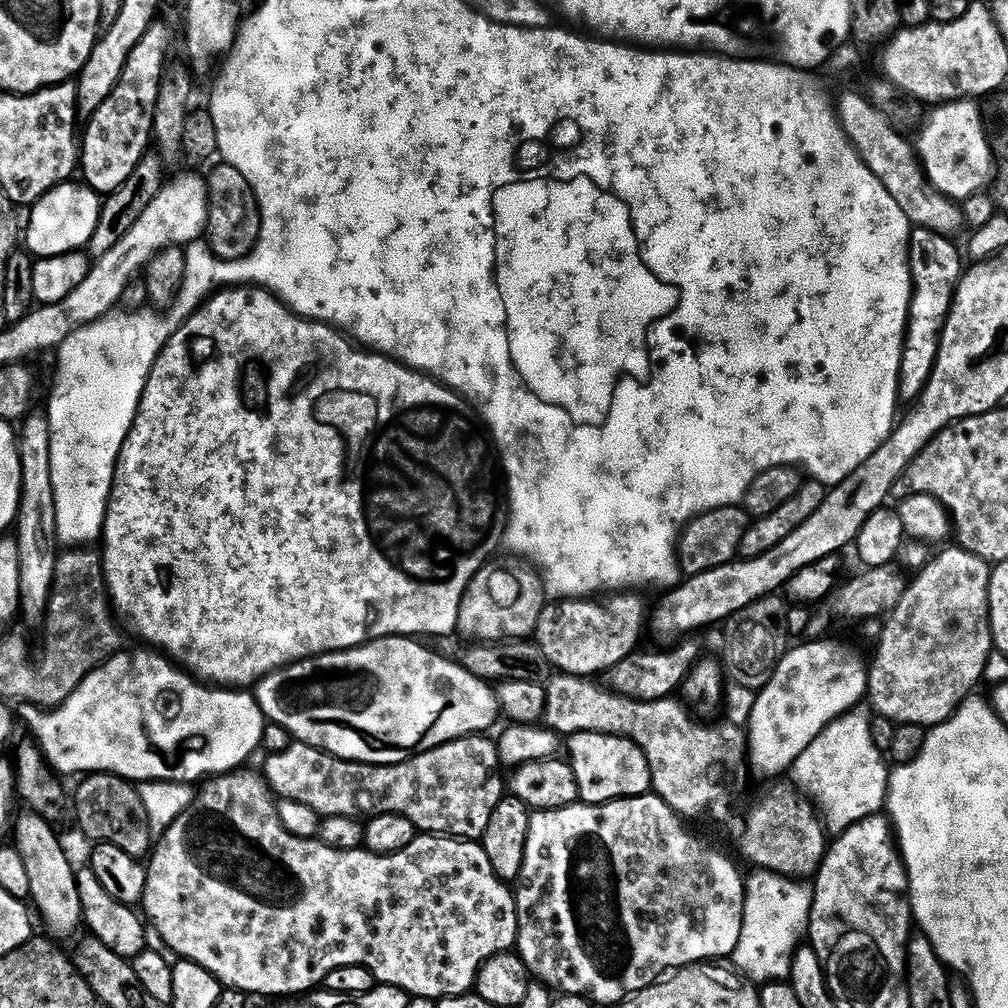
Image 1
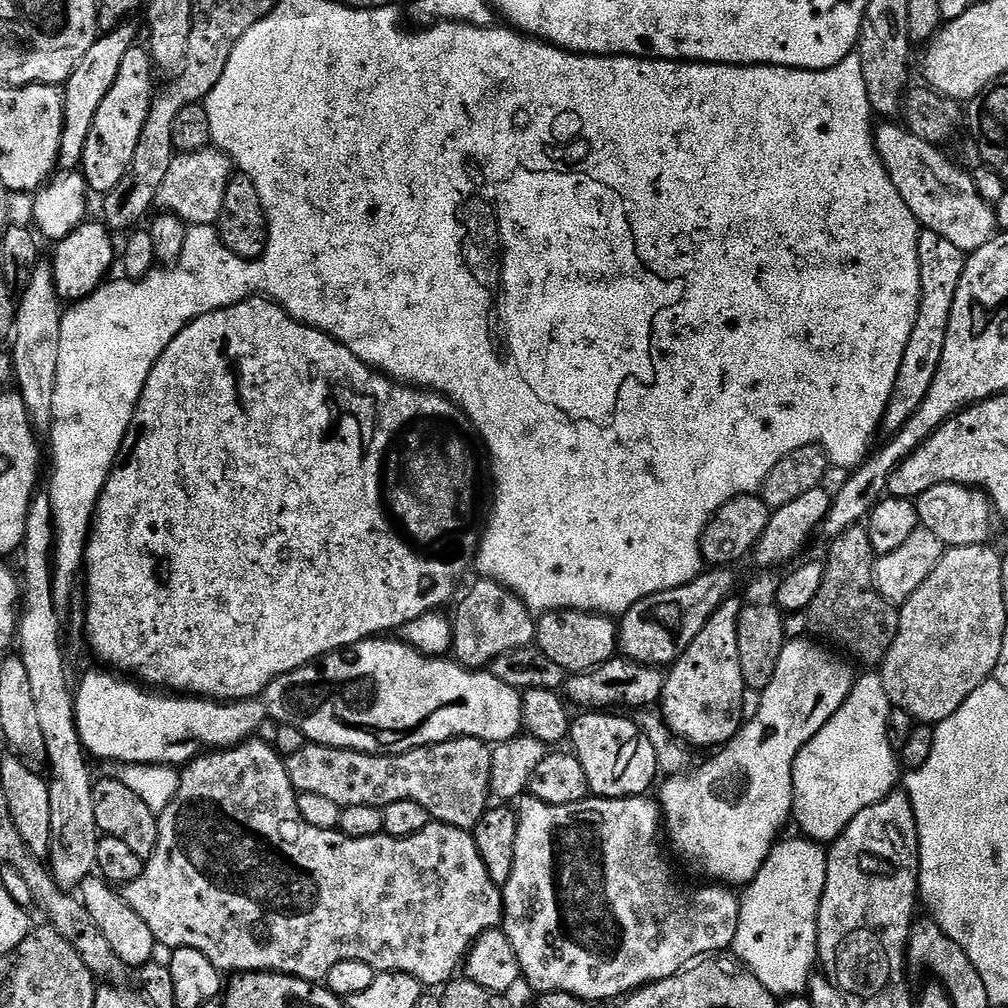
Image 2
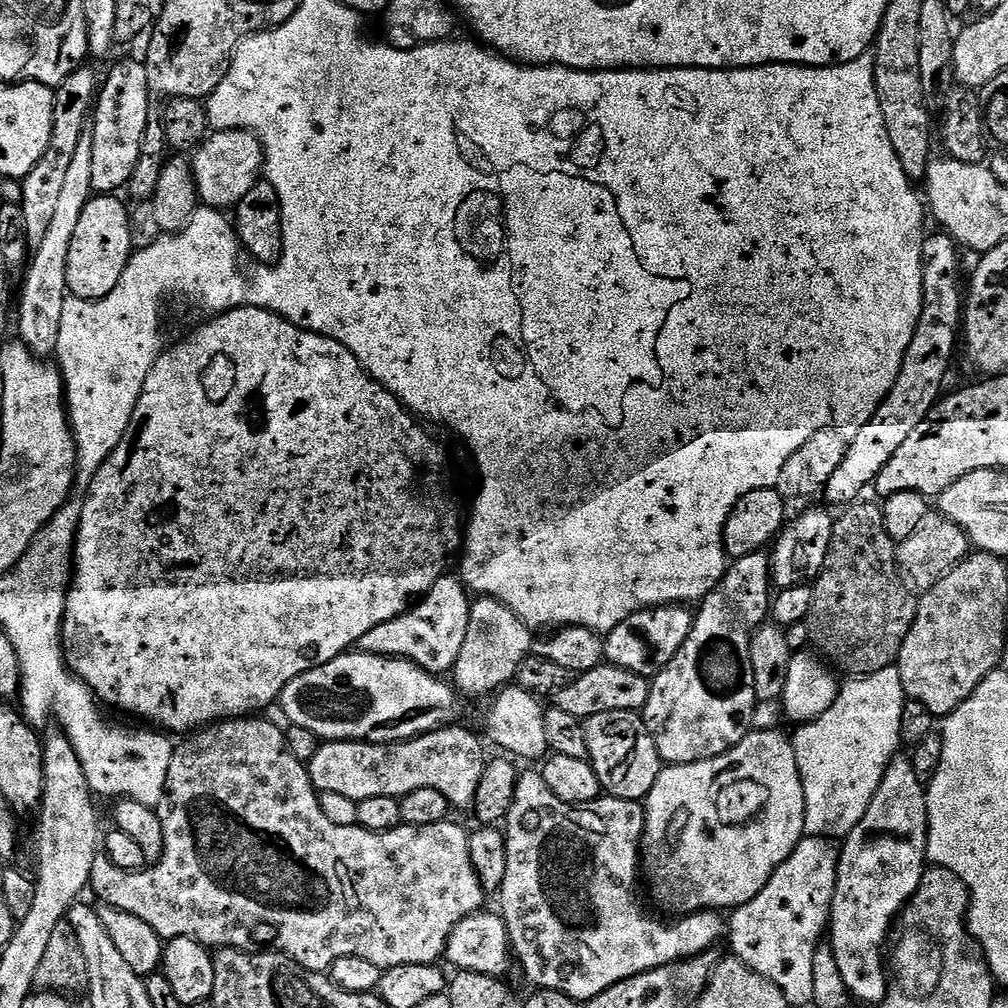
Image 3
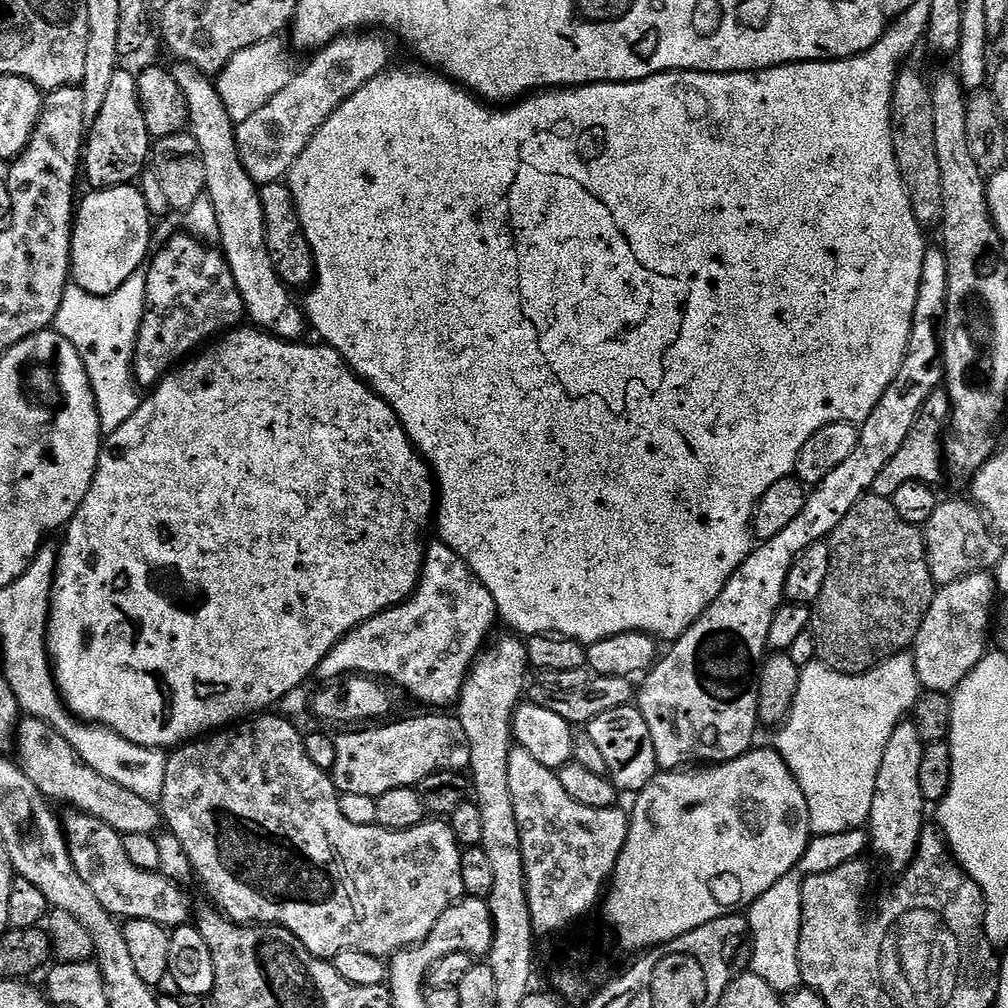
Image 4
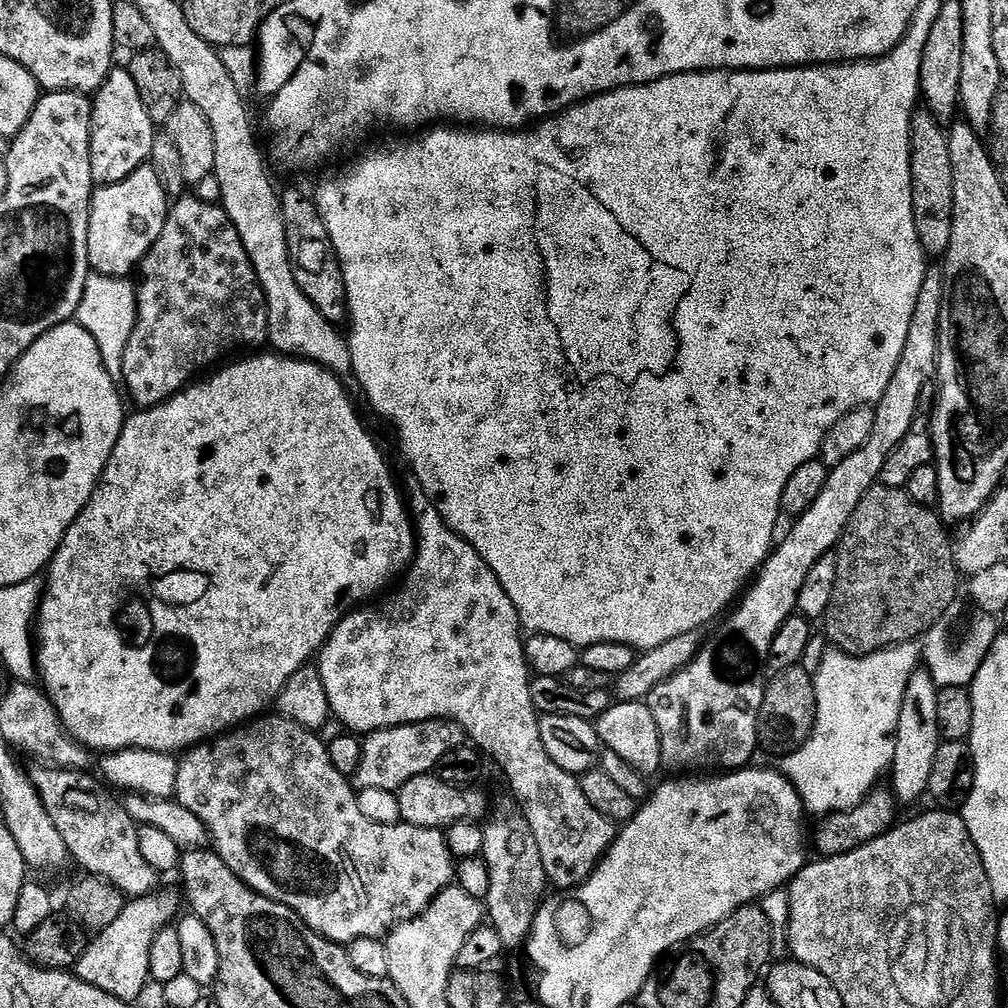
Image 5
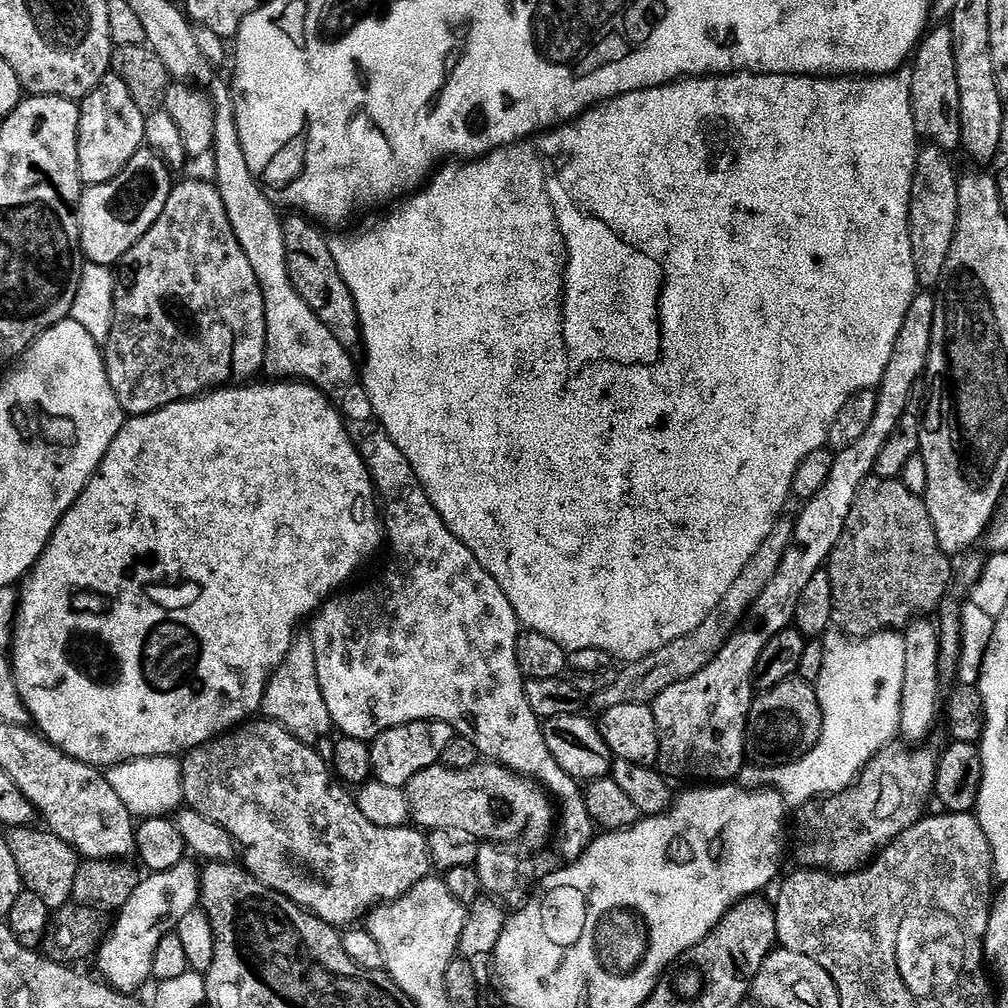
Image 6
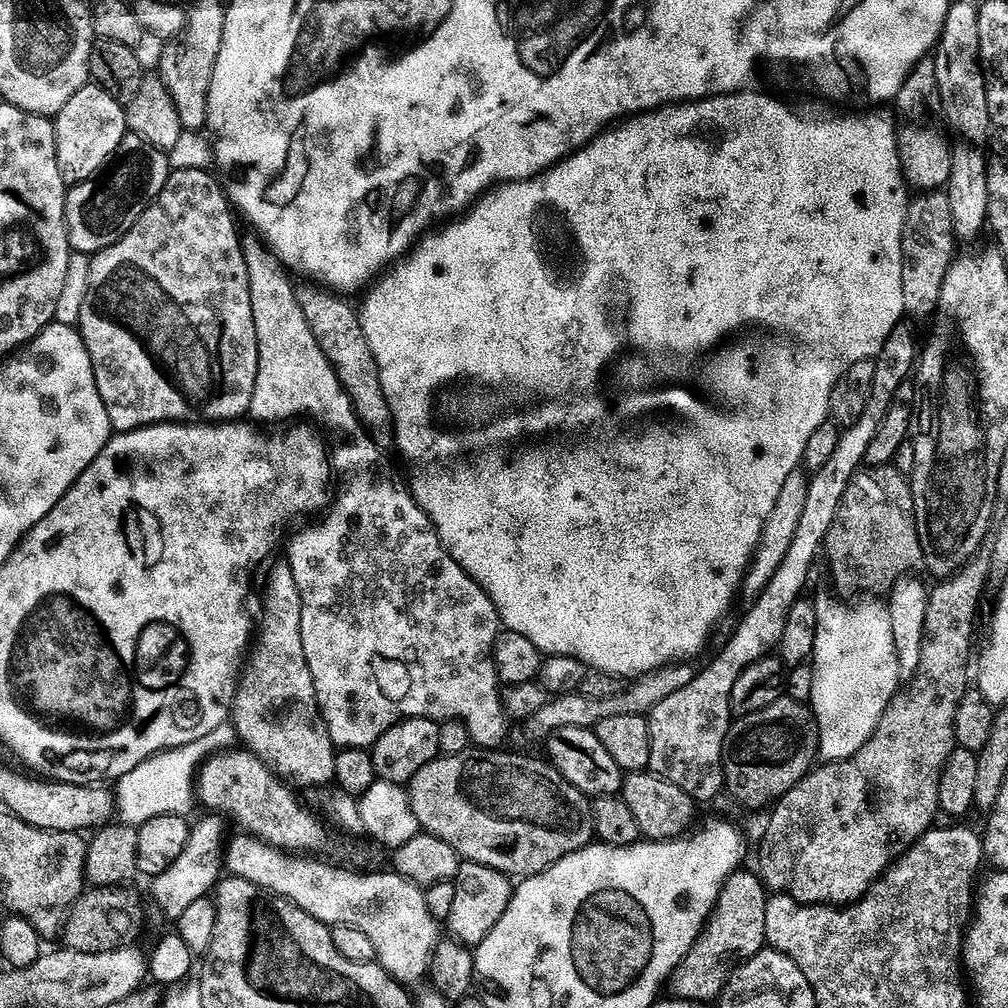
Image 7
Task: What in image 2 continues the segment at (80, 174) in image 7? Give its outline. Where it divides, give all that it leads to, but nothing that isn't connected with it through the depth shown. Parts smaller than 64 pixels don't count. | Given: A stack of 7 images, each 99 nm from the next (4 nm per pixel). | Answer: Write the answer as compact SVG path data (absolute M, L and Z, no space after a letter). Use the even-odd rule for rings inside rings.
M140 46L132 47L118 70L118 78L114 78L114 86L110 86L110 94L106 94L106 98L102 98L102 106L98 106L94 126L90 126L90 138L86 138L82 165L82 175L93 193L112 192L134 162L134 150L138 150L142 126L146 126L146 118L152 109L152 72L154 61L151 55L145 49L143 52Z

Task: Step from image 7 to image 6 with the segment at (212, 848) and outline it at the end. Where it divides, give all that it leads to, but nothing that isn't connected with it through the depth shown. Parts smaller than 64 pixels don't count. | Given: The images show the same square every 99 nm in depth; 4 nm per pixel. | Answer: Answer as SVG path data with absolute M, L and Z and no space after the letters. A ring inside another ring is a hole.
M183 860L180 864L169 871L151 873L143 877L138 886L133 890L132 896L119 909L118 918L114 924L114 928L105 937L104 943L100 945L100 949L96 955L98 968L102 972L101 977L113 988L123 995L130 994L140 989L153 975L154 954L162 938L171 935L186 916L195 909L200 902L202 892L202 870L200 866L196 866L190 860Z

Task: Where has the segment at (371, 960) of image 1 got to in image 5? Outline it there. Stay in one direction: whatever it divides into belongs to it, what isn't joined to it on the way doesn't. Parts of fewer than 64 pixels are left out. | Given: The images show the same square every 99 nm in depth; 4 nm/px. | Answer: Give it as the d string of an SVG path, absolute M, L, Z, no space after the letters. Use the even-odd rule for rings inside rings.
M280 714L268 715L253 718L187 749L179 757L176 765L174 800L188 810L200 824L202 822L208 827L209 834L216 839L215 851L224 859L226 866L230 866L236 873L236 877L242 883L256 891L258 896L265 896L267 900L274 900L277 904L285 904L287 908L300 916L311 931L318 936L323 936L325 940L347 946L358 938L380 938L397 924L412 920L415 916L421 916L428 905L435 900L437 894L443 888L449 887L454 880L454 857L448 848L445 833L435 828L415 828L412 824L403 822L399 824L370 822L370 818L362 814L356 801L357 789L350 783L349 777L344 776L335 768L331 760L329 745L324 740L320 741L316 737L319 735L313 729L304 728L296 721ZM51 766L36 767L38 768L29 771L31 782L40 792L43 808L49 814L54 826L57 827L63 842L66 843L69 857L88 871L85 873L105 880L119 893L123 895L125 893L125 897L133 898L153 893L157 889L156 884L160 880L160 876L152 867L147 866L141 857L140 851L137 849L138 826L127 814L123 803L104 791L103 783L96 785L95 780L85 771Z

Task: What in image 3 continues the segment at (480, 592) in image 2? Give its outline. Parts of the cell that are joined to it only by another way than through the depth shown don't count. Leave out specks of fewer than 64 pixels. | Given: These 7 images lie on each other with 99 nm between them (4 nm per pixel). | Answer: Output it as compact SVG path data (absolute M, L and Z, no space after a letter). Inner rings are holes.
M480 596L472 600L470 626L466 628L466 639L462 642L462 651L454 669L454 687L461 697L488 696L509 687L515 681L520 663L533 651L533 629L514 614L502 602L489 596Z

